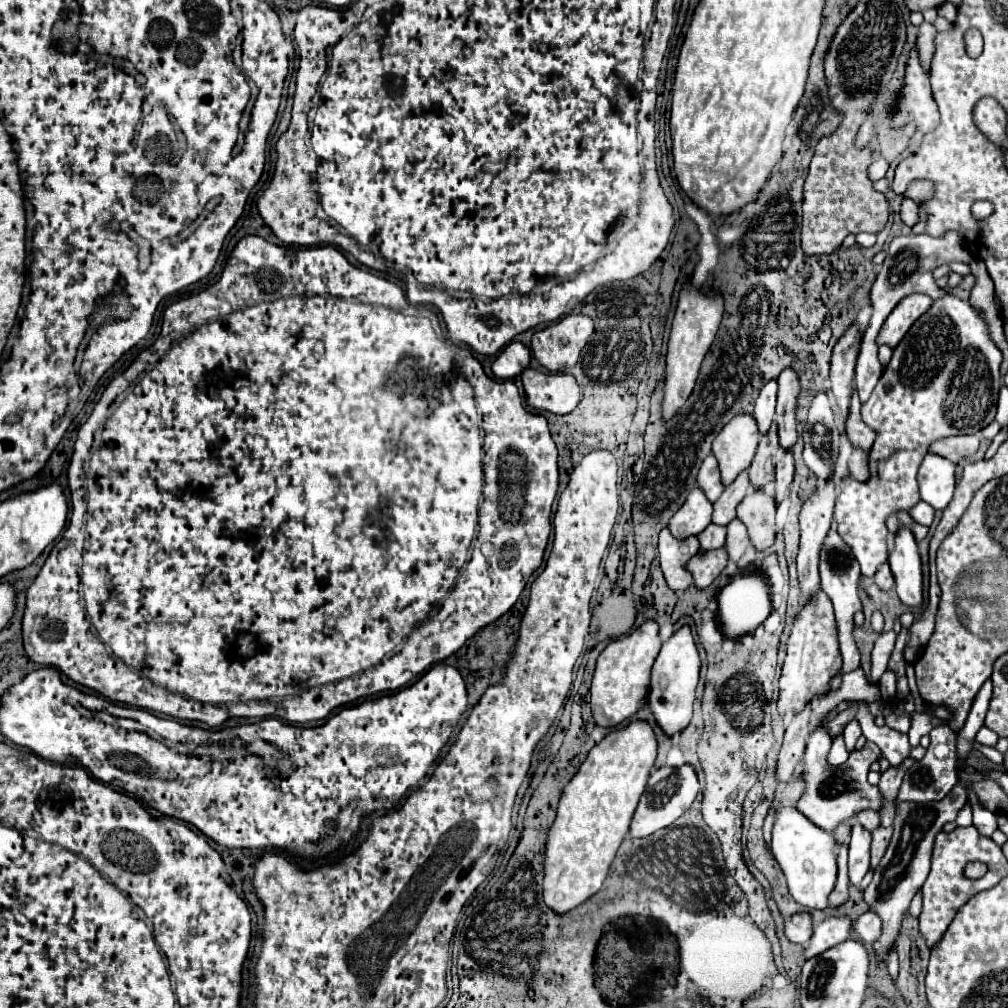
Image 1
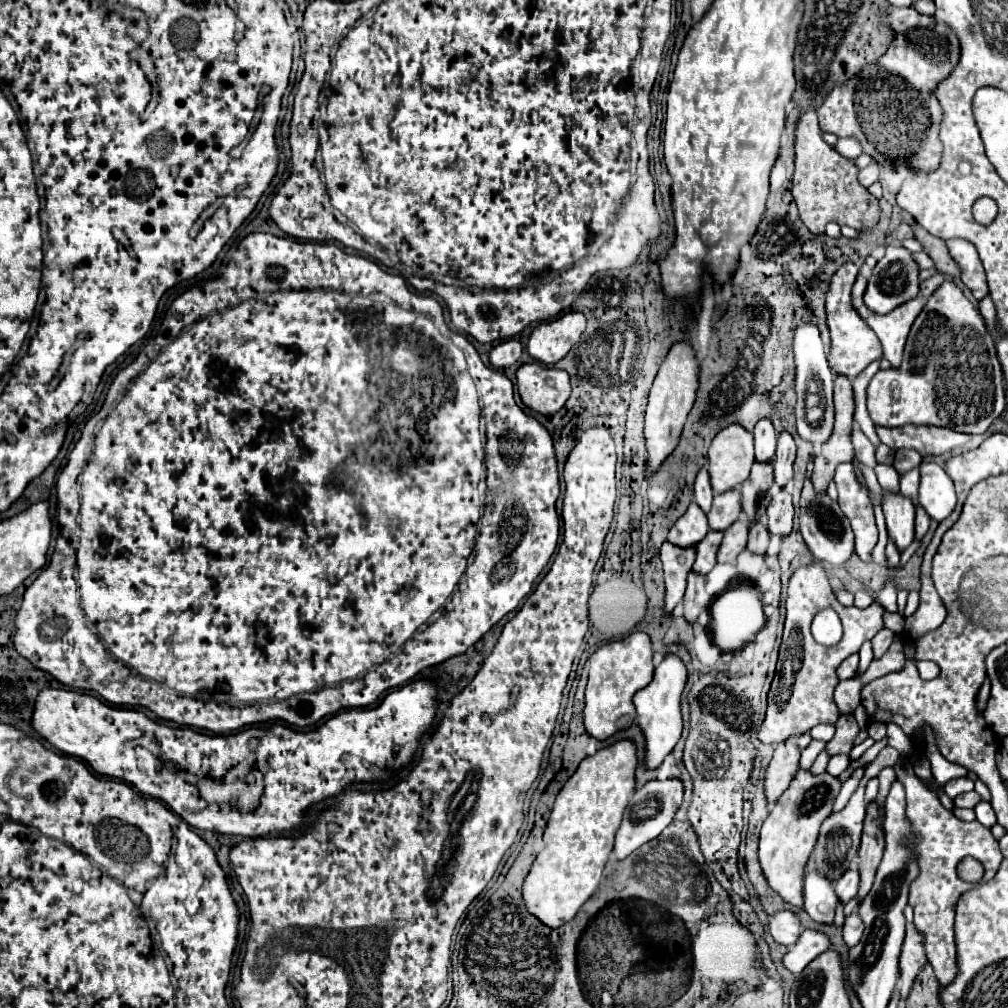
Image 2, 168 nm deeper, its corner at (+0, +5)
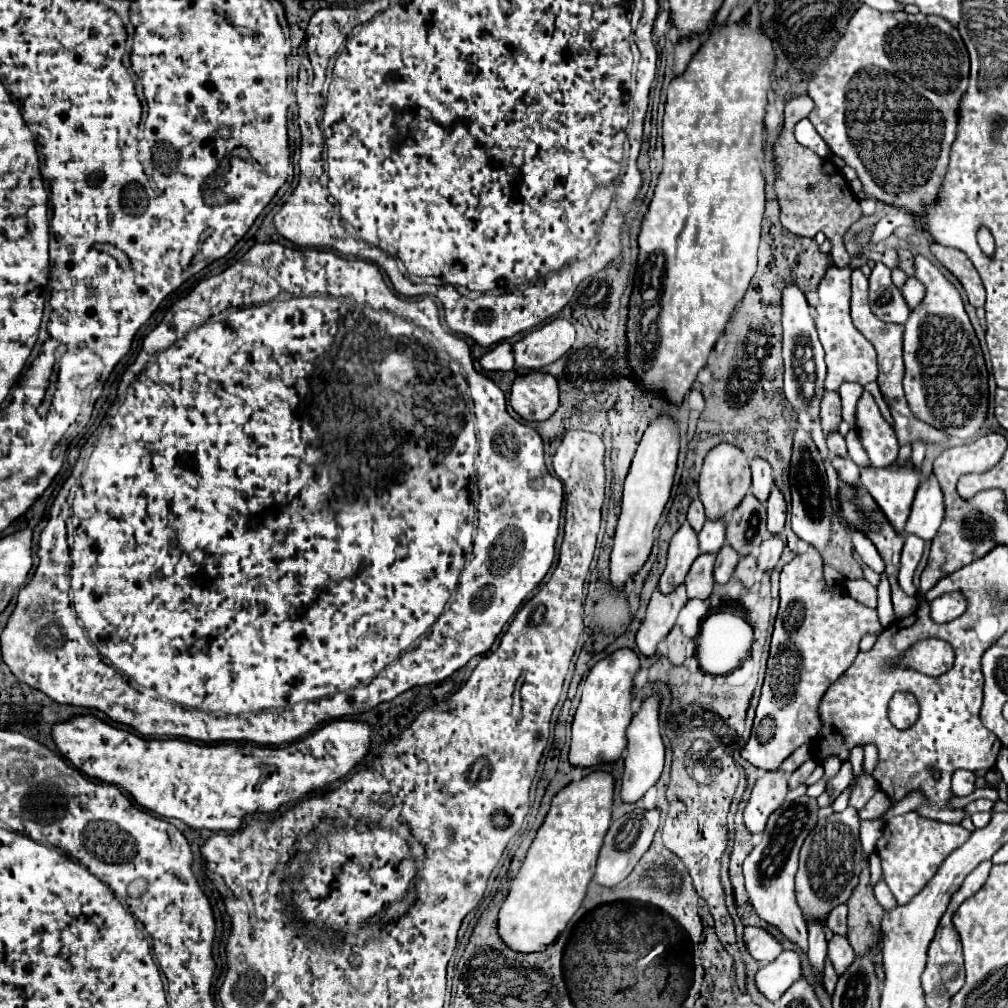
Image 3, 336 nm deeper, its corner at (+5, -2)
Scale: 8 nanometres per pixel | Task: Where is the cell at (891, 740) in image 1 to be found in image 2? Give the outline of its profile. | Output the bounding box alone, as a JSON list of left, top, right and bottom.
[896,759,1002,985]

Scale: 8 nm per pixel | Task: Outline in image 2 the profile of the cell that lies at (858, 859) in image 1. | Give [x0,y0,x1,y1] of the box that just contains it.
[836,869,858,903]

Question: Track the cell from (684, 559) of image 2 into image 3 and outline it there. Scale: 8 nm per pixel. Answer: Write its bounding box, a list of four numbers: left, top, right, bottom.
[637,584,687,658]

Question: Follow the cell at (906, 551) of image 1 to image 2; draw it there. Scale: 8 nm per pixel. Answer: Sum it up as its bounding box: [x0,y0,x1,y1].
[882,493,914,553]

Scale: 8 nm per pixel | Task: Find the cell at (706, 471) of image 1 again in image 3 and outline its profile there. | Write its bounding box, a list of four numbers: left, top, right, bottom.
[687,498,705,532]

